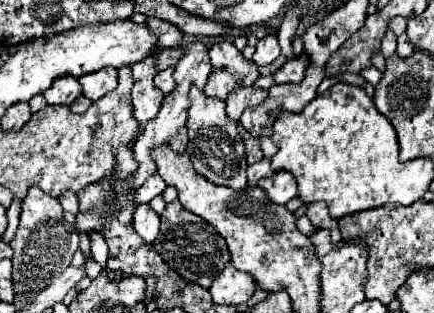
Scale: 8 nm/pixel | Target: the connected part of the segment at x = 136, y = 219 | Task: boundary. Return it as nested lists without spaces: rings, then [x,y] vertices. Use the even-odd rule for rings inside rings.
[[[137,205],[133,213],[133,229],[145,243],[153,243],[159,233],[159,215],[151,211],[149,205]]]

